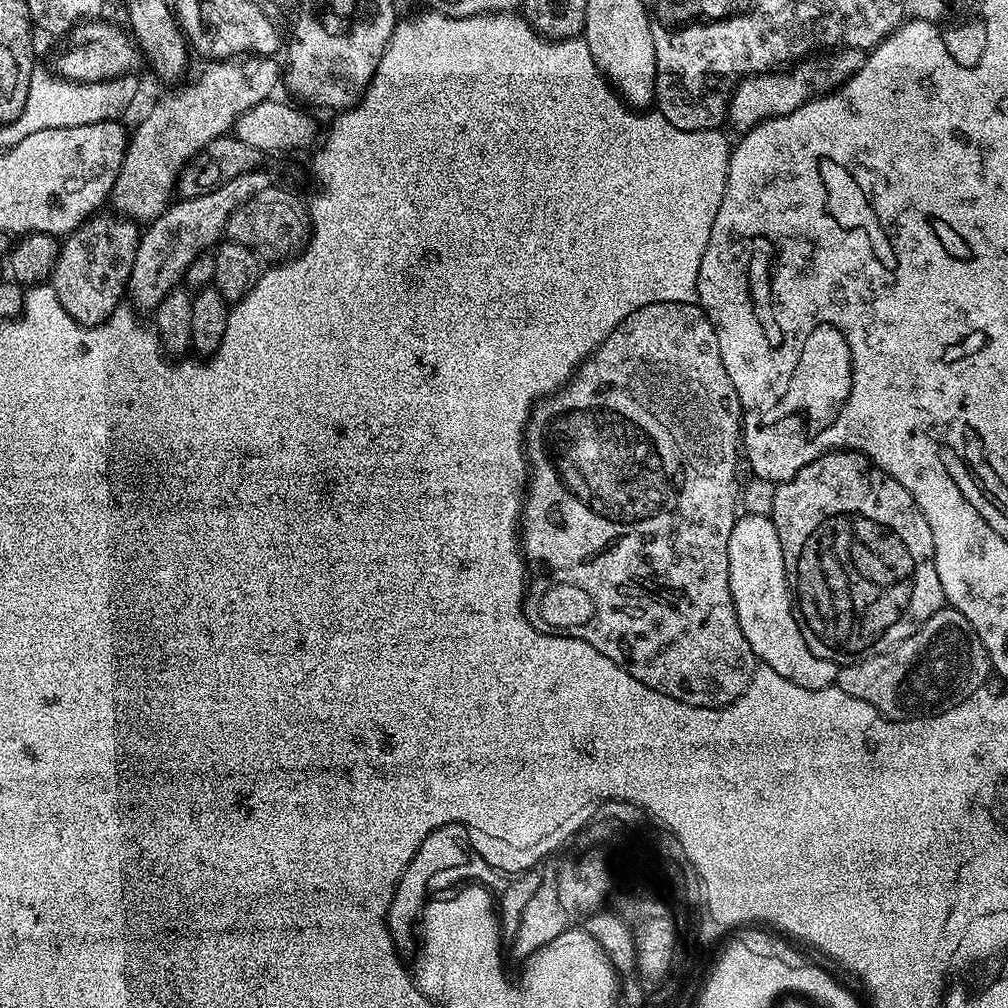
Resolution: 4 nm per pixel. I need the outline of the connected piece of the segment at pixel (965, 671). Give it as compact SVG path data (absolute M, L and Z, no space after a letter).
M945 606L890 651L843 665L836 673L835 687L846 690L850 698L870 702L874 710L892 720L914 720L917 716L936 716L958 706L974 690L989 683L991 672L986 646L982 646L970 622L956 608Z

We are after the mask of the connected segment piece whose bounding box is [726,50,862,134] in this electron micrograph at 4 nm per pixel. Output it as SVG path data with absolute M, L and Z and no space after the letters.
M852 50L833 56L836 56L833 60L805 58L787 70L773 70L745 76L732 89L728 102L727 123L729 125L732 123L737 128L737 133L743 134L764 120L790 114L790 110L798 110L798 106L802 106L807 100L813 100L816 96L824 96L828 92L835 92L860 67L862 60Z

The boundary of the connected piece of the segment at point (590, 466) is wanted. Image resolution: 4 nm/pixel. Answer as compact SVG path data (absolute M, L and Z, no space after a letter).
M658 302L658 303L657 303L657 304L655 304L655 305L654 305L654 306L642 306L642 310L634 310L634 314L630 314L630 318L626 318L626 319L625 319L625 320L623 320L623 322L621 322L621 324L620 324L620 325L619 325L619 326L618 326L618 327L616 327L616 329L615 329L615 330L613 330L613 331L612 331L612 333L611 333L611 334L610 334L610 338L606 338L606 342L602 342L602 343L601 343L601 344L600 344L600 347L598 347L598 348L596 348L596 349L594 349L594 350L593 350L593 352L592 352L592 355L591 355L591 356L589 356L589 357L588 357L588 359L587 359L587 360L585 360L585 361L584 361L584 363L583 363L583 364L581 364L581 365L580 365L580 367L579 367L579 368L577 368L577 369L576 369L576 375L575 375L575 376L573 376L573 377L572 377L572 379L571 379L571 380L569 380L569 381L568 381L568 383L567 383L567 384L565 384L565 385L564 385L564 387L563 387L563 388L561 388L561 389L560 389L560 391L559 391L559 392L553 392L553 393L552 393L552 395L551 395L551 396L546 396L546 397L544 397L544 399L543 399L543 400L541 400L541 401L540 401L540 403L539 403L539 404L537 404L537 405L536 405L536 407L535 407L535 408L533 408L533 409L532 409L532 416L531 416L531 418L530 418L530 419L529 419L529 420L528 420L528 429L527 429L527 430L525 430L525 431L524 431L524 450L525 450L525 452L527 452L527 453L528 453L528 467L529 467L529 469L530 469L530 471L529 471L529 474L528 474L528 483L527 483L527 485L526 485L526 495L525 495L525 497L524 497L524 506L523 506L523 509L522 509L522 511L521 511L521 514L520 514L520 526L519 526L519 529L518 529L518 535L519 535L519 537L520 537L520 542L521 542L521 545L522 545L522 551L523 551L523 554L524 554L524 562L525 562L525 565L526 565L526 567L527 567L527 570L528 570L528 574L529 574L529 578L528 578L528 586L527 586L527 589L526 589L526 595L525 595L525 596L524 596L524 597L523 597L523 600L522 600L522 611L523 611L523 613L524 613L524 615L525 615L525 616L527 616L527 617L528 617L528 621L530 621L530 623L532 623L532 624L533 624L533 626L535 626L535 627L536 627L536 628L539 628L539 629L540 629L540 631L542 631L542 632L551 632L551 633L553 633L553 634L555 634L555 635L557 635L557 636L572 636L572 637L574 637L574 638L575 638L575 639L576 639L576 640L581 640L581 641L582 641L582 642L586 642L586 643L587 643L587 644L589 644L589 645L590 645L590 646L594 646L594 650L598 650L598 651L599 651L599 652L601 652L601 653L602 653L602 654L606 654L606 658L610 658L610 659L611 659L611 660L613 660L613 661L614 661L614 662L618 662L618 666L622 666L622 667L623 667L623 668L625 668L625 669L626 669L626 670L627 670L627 671L628 671L628 673L630 673L630 675L631 675L631 676L633 676L633 677L634 677L634 678L638 678L638 682L642 682L642 683L643 683L643 684L645 684L645 685L646 685L646 686L650 686L650 687L651 687L651 688L653 688L653 689L654 689L654 690L658 690L658 691L659 691L659 692L661 692L661 693L662 693L662 694L666 694L666 695L667 695L667 696L669 696L669 697L670 697L670 698L674 698L674 699L675 699L675 700L677 700L677 701L678 701L678 702L686 702L686 703L687 703L687 704L689 704L689 705L690 705L690 706L698 706L698 707L699 707L699 708L724 708L724 707L725 707L725 706L727 706L727 704L732 704L732 703L734 703L734 702L735 702L735 701L736 701L736 699L738 699L738 697L740 697L740 695L742 695L742 693L744 693L744 691L745 691L745 690L746 690L746 686L750 686L750 678L751 678L751 677L752 677L752 675L753 675L753 674L754 674L754 673L755 673L755 672L756 672L756 669L757 669L757 667L758 667L758 661L757 661L757 658L756 658L756 656L755 656L755 655L754 655L754 653L753 653L753 652L752 652L752 651L751 651L751 650L750 650L750 642L746 642L746 634L742 634L742 626L738 626L738 614L737 614L737 613L736 613L736 611L735 611L735 610L734 610L734 598L733 598L733 597L732 597L732 595L731 595L731 594L730 594L730 562L729 562L729 561L728 561L728 543L729 543L729 542L730 542L730 530L734 530L734 526L735 526L735 525L736 525L736 522L737 522L737 519L738 519L738 484L737 484L737 488L736 488L736 452L737 452L737 456L738 456L738 445L739 445L739 444L740 444L740 443L741 443L741 440L742 440L742 413L741 413L741 410L740 410L740 403L739 403L739 402L738 402L738 390L734 390L734 382L730 382L730 374L726 374L726 366L722 366L722 350L718 350L718 334L714 334L714 326L713 326L713 325L712 325L712 323L711 323L711 322L710 322L710 318L709 318L709 317L708 317L708 315L707 315L707 314L705 314L705 313L704 313L704 309L703 309L703 308L701 308L701 307L700 307L700 305L699 305L699 303L694 303L694 304L679 304L679 303L678 303L678 302Z

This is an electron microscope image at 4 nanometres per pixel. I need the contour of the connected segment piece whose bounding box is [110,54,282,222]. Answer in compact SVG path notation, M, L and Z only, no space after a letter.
M245 54L230 60L209 60L203 65L205 68L189 84L181 83L176 86L181 88L176 88L173 92L165 91L154 106L154 110L135 125L136 129L134 127L131 129L122 170L112 187L110 204L116 207L113 209L119 215L127 216L129 220L137 222L157 220L173 199L176 179L188 162L219 136L229 135L238 117L246 110L258 106L275 93L272 91L275 90L276 84L278 88L282 80L282 68L281 65L276 65L276 62L271 56L255 54Z

